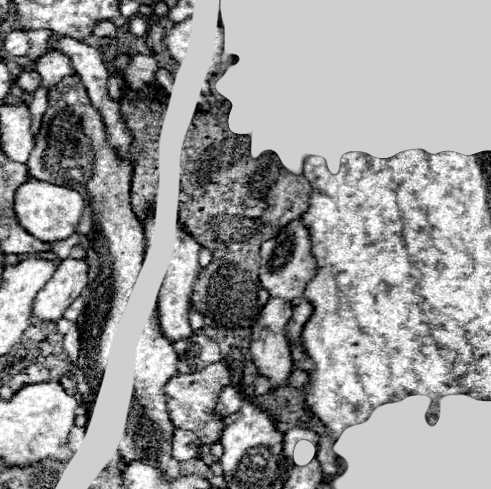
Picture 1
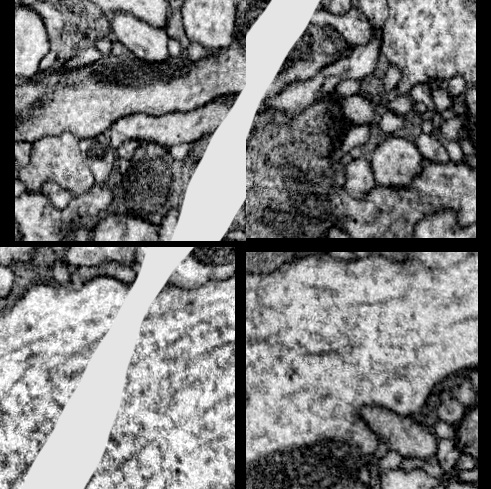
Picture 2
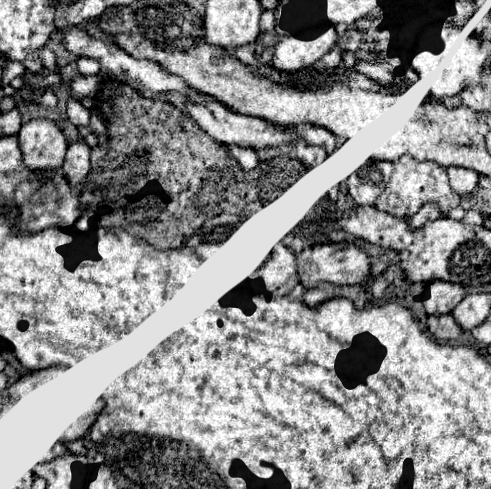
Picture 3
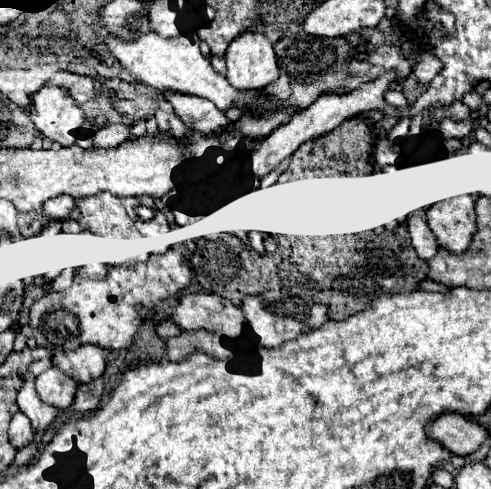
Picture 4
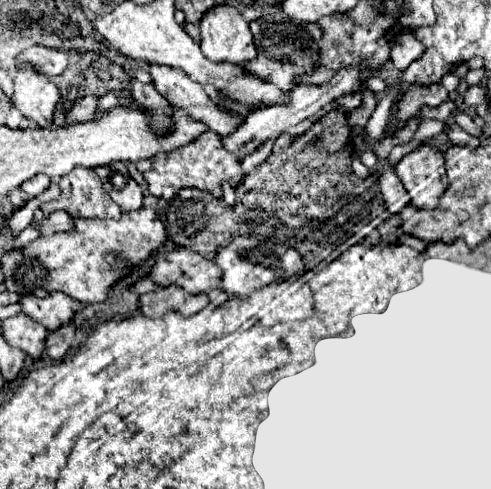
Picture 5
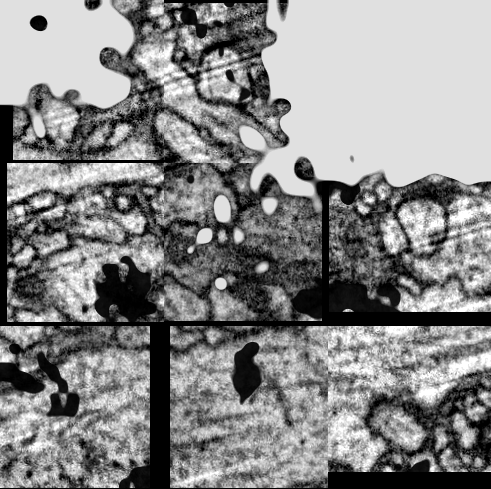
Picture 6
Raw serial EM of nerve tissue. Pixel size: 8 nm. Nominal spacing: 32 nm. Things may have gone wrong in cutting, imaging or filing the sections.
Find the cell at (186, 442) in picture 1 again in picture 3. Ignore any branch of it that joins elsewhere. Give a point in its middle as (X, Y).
(462, 182)

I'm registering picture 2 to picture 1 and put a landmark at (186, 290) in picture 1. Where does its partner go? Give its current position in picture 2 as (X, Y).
(148, 137)

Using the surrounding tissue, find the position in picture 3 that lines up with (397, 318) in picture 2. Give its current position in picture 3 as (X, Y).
(36, 286)

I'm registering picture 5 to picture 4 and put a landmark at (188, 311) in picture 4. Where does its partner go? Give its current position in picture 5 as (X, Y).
(160, 267)

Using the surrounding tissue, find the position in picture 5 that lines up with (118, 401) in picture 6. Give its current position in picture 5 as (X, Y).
(151, 371)

